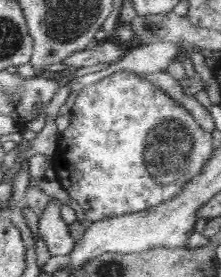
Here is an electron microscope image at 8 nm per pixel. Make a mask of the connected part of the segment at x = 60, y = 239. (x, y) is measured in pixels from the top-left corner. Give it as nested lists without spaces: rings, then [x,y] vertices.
[[[52,197],[40,217],[39,236],[46,242],[51,256],[70,255],[75,245],[69,225],[60,216],[61,206],[64,204]]]

